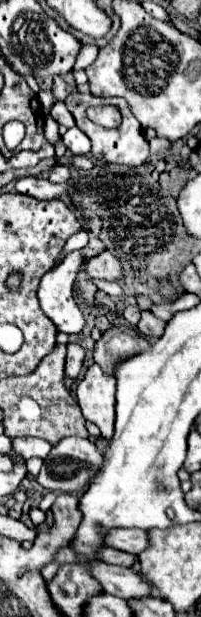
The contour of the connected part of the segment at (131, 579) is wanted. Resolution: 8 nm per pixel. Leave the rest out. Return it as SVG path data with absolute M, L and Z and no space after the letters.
M90 561L88 565L90 575L102 585L106 593L114 593L122 599L134 599L134 597L146 597L150 595L150 585L134 573L130 567L118 567L108 565L104 561Z

